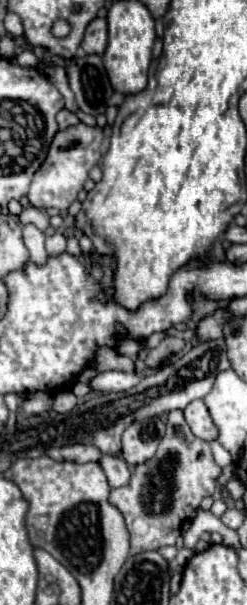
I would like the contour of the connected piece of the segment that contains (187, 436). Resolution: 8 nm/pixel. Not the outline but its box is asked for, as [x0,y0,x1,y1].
[111,410,217,554]

